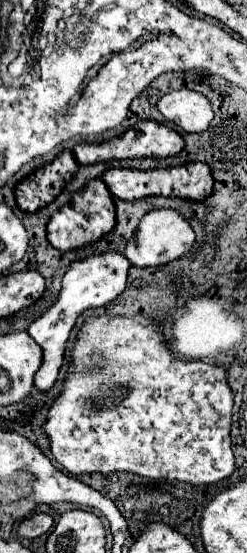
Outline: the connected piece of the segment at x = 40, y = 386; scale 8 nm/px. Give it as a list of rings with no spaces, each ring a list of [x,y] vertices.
[[[107,252],[107,254],[85,258],[81,262],[73,262],[71,268],[65,272],[59,300],[47,312],[43,312],[41,318],[31,322],[31,326],[27,330],[31,334],[31,338],[43,348],[43,366],[39,368],[39,374],[35,376],[35,388],[37,390],[47,392],[49,388],[53,388],[53,384],[59,378],[59,370],[63,366],[63,354],[65,354],[67,338],[69,338],[77,318],[85,310],[107,306],[109,302],[113,302],[125,290],[129,266],[131,264],[127,262],[127,258],[123,258],[123,254]]]

